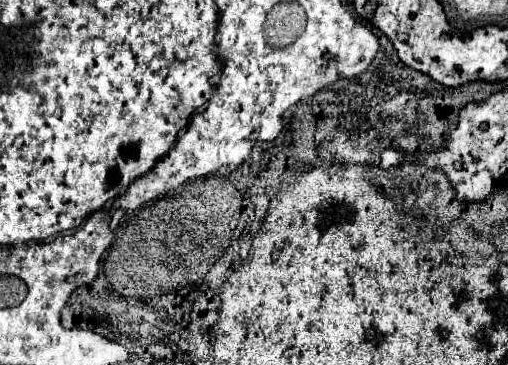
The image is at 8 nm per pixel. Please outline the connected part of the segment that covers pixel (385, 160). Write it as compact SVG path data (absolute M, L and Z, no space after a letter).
M388 147L388 149L382 151L382 167L388 169L388 167L392 167L392 165L398 165L400 159L404 159L404 157L410 157L410 155L404 153L404 151L398 151L398 149L394 149L394 147Z

